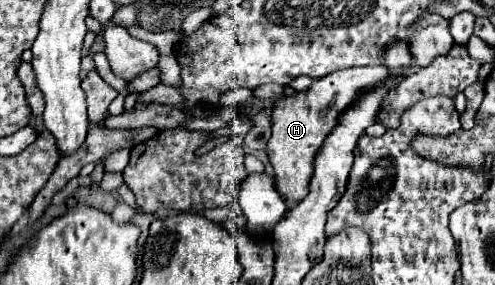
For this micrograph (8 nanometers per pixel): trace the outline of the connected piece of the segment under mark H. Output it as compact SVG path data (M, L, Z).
M361 66L333 72L311 84L309 92L297 92L281 98L273 108L273 134L267 142L267 156L275 172L275 190L289 202L301 202L309 192L309 178L313 174L313 158L327 134L335 128L337 116L363 92L367 86L377 86L387 78L383 66Z

